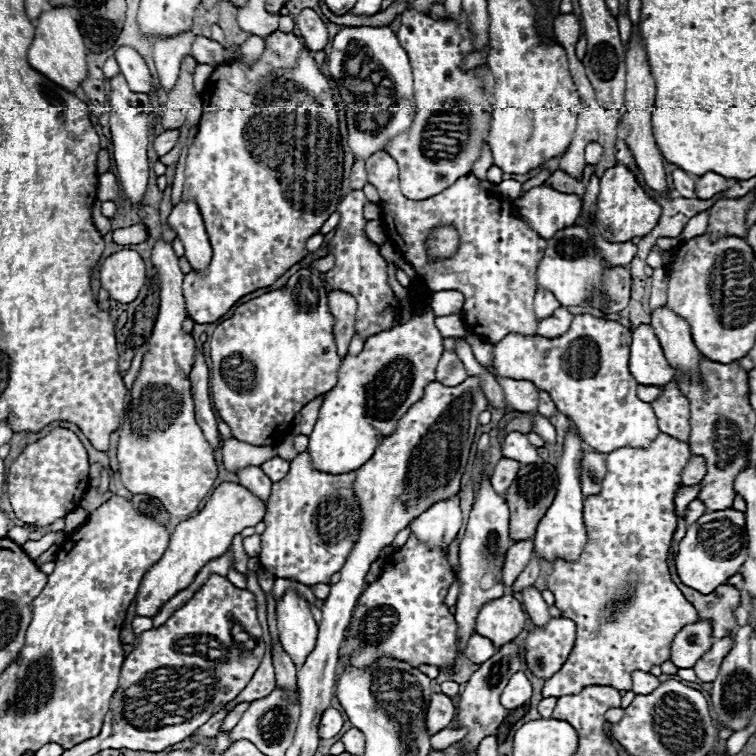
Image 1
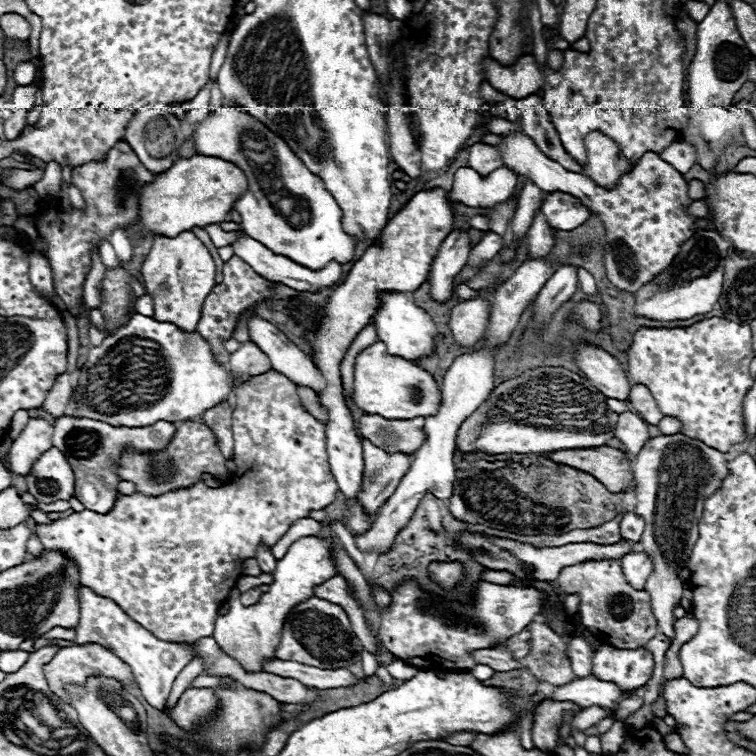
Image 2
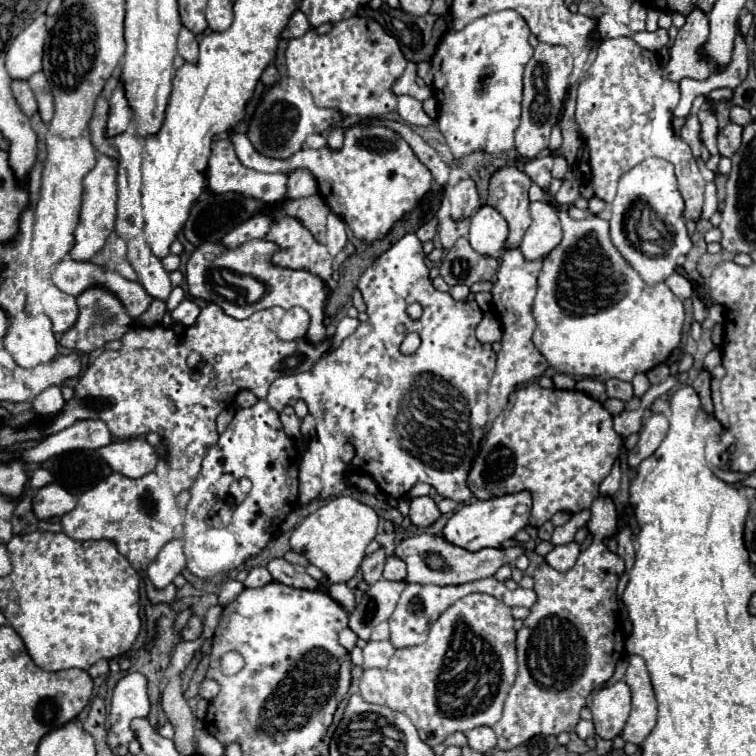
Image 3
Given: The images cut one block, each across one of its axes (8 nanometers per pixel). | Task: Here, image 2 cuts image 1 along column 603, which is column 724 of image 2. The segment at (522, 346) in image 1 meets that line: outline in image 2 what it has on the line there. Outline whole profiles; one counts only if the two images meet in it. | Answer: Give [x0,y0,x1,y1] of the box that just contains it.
[628,318,754,452]

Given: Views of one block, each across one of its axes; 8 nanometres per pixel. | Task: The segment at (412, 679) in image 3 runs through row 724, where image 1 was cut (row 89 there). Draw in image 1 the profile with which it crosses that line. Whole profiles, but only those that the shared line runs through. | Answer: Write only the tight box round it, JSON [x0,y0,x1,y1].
[384,10,494,200]

